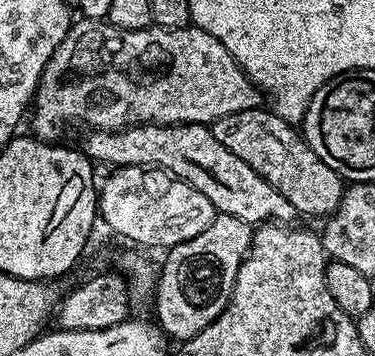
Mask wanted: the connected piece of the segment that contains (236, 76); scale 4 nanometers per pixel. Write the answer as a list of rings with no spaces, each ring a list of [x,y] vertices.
[[[82,18],[79,21],[79,24],[78,21],[71,23],[64,42],[60,42],[60,46],[54,51],[53,56],[44,66],[42,79],[38,81],[38,90],[34,93],[32,99],[34,117],[31,118],[30,124],[34,127],[32,129],[33,135],[39,140],[47,142],[61,141],[66,128],[86,128],[85,130],[97,130],[99,132],[120,132],[122,129],[136,124],[204,124],[209,126],[228,114],[240,114],[240,110],[252,110],[263,103],[263,89],[259,88],[246,75],[246,71],[234,61],[232,54],[228,54],[226,47],[216,38],[212,38],[212,34],[208,34],[204,30],[193,26],[185,28],[159,28],[157,26],[148,28],[117,28],[106,20],[87,20]]]

